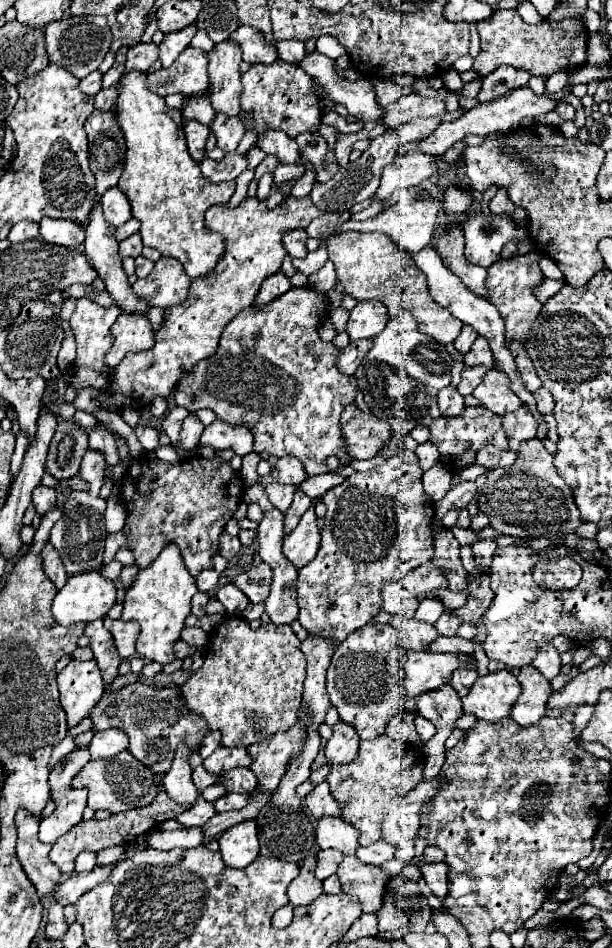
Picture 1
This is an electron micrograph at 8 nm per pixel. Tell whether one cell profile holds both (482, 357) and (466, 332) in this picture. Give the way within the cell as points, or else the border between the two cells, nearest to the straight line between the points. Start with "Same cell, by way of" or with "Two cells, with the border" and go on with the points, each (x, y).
Two cells, with the border (464, 355), (469, 353), (469, 350), (471, 350), (471, 348), (473, 347), (475, 340), (477, 340), (477, 338), (480, 335)

